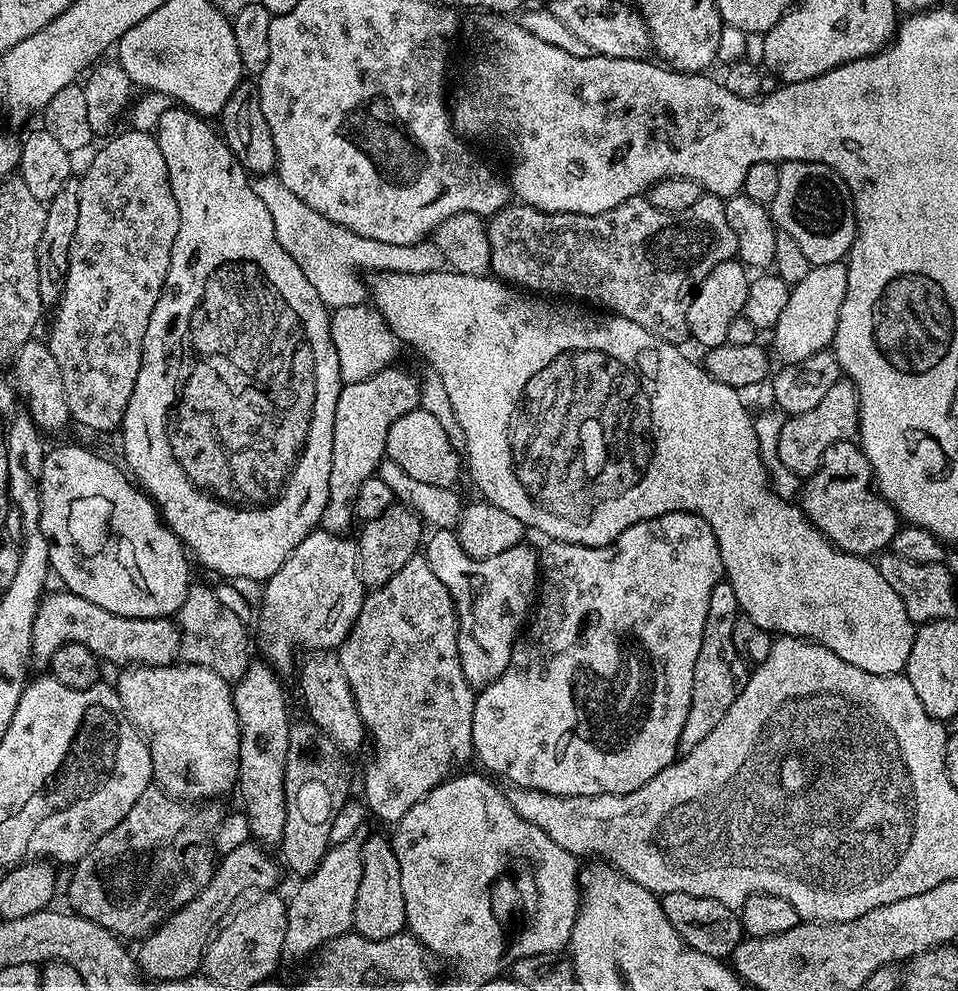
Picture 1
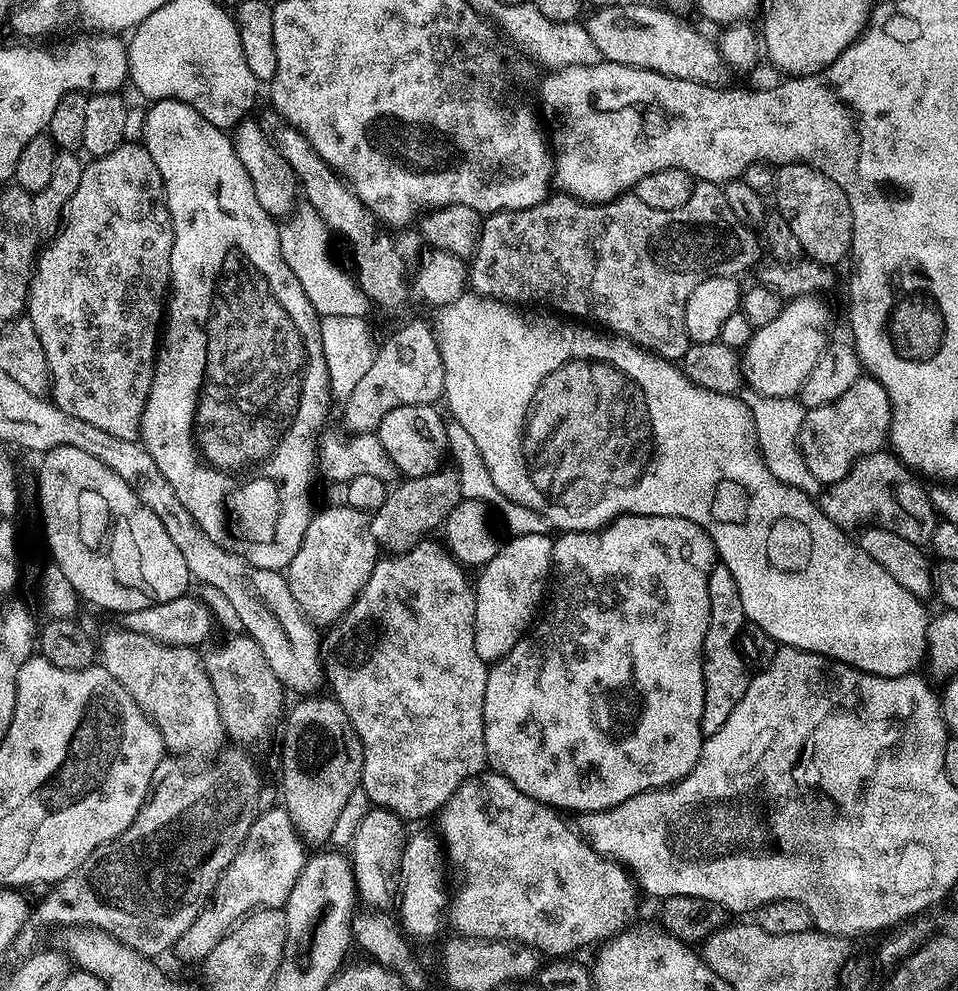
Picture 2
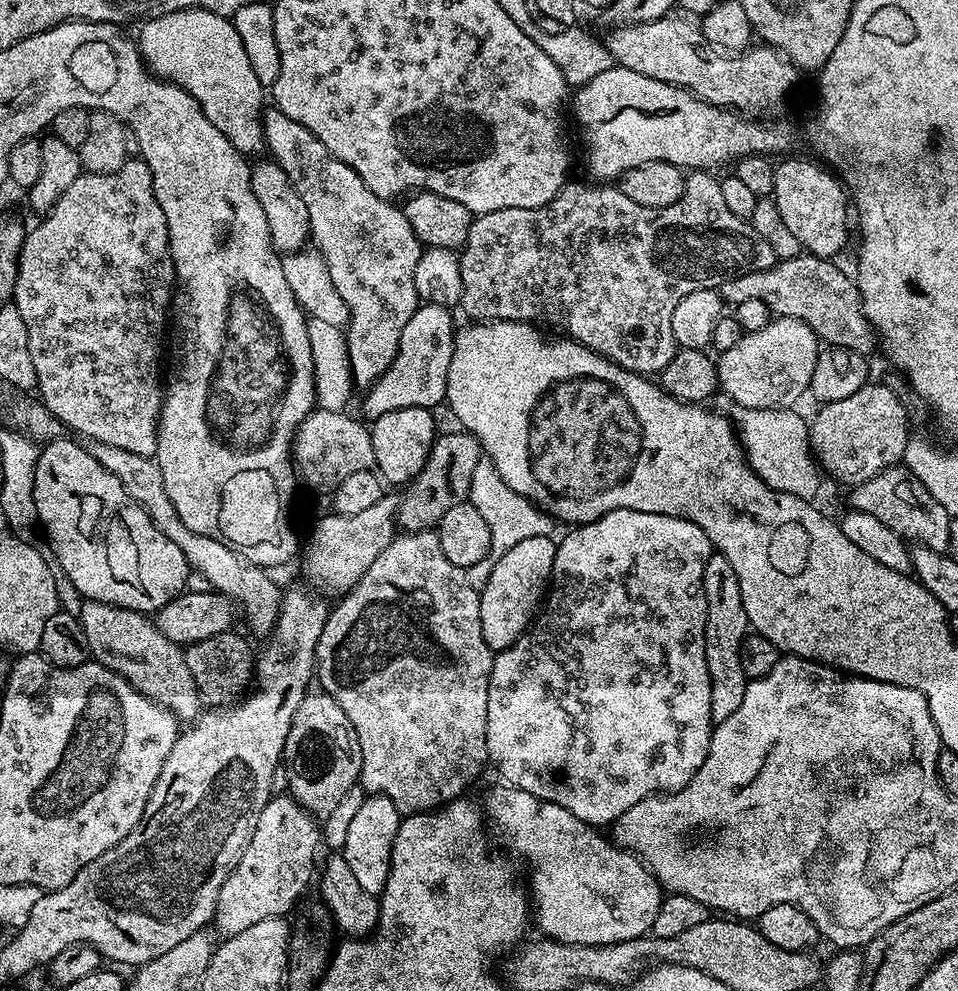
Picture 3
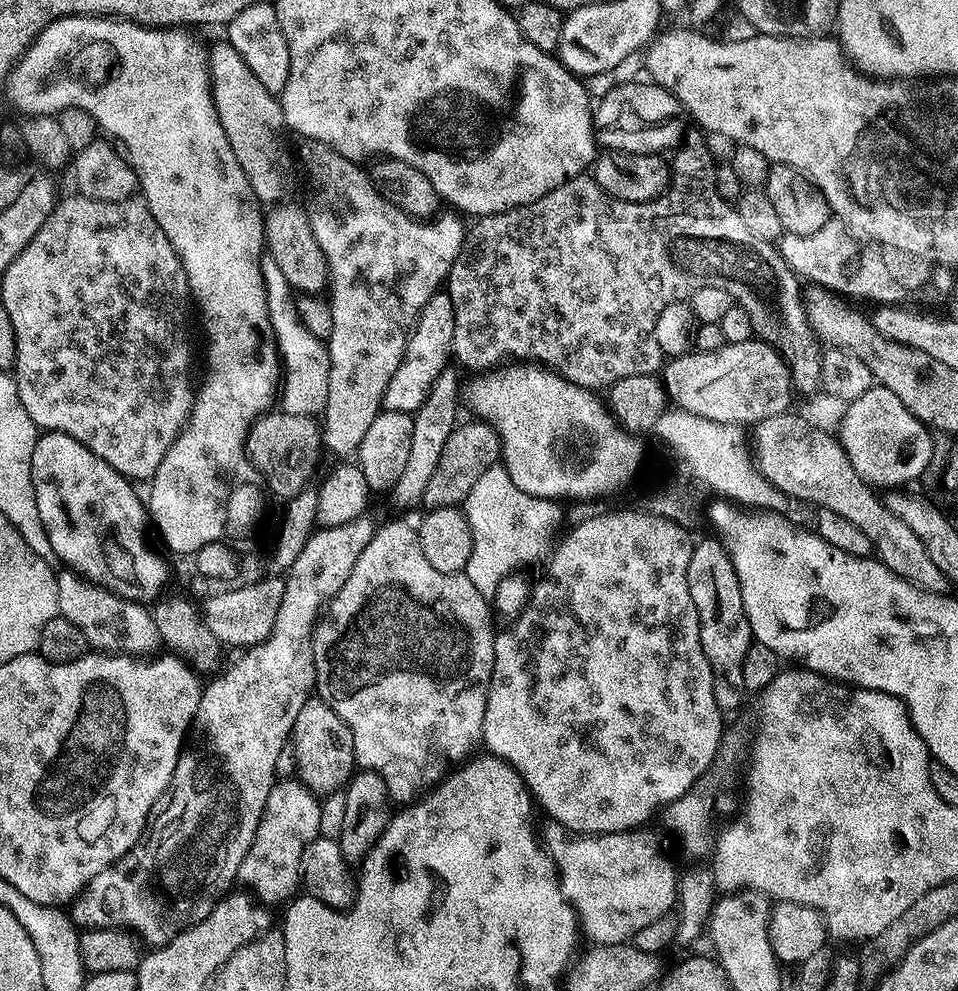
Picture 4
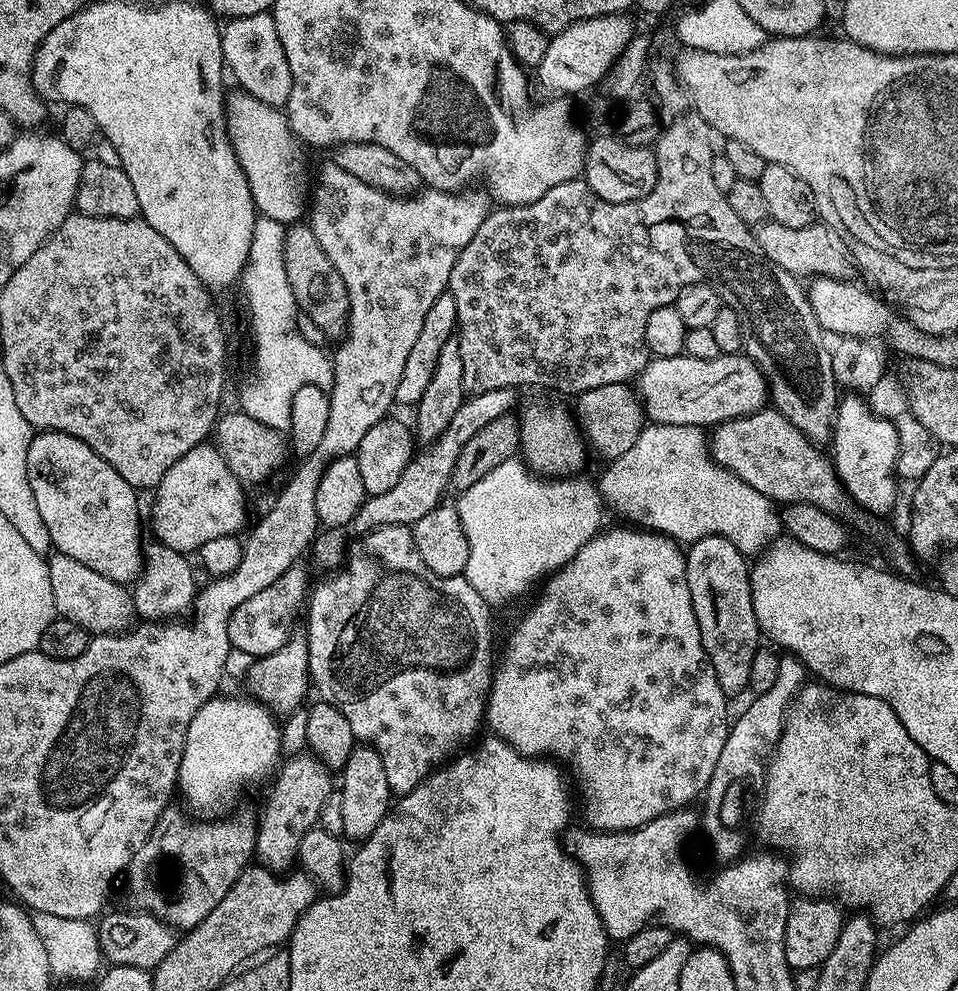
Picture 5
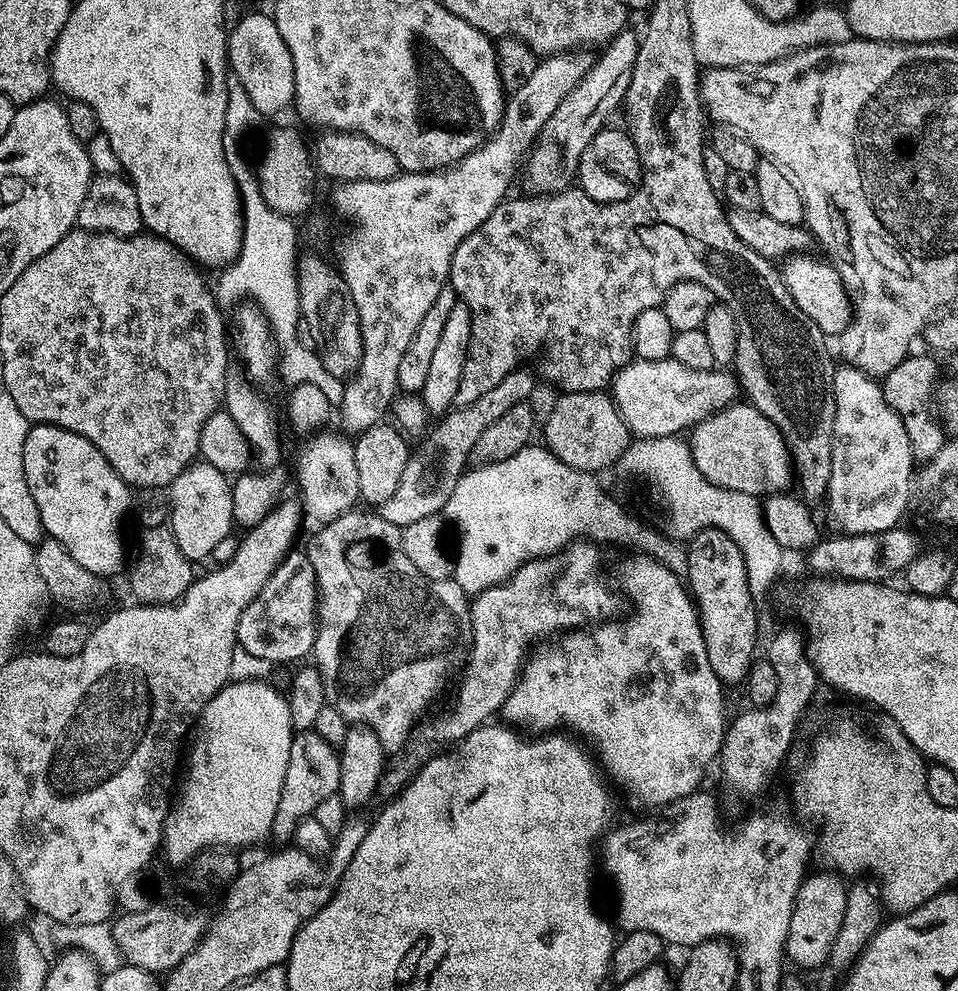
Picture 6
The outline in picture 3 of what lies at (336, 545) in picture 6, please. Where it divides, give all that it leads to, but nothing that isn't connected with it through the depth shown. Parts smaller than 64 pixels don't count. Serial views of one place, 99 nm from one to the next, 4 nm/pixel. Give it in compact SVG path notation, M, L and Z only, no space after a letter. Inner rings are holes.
M435 531L427 532L404 532L397 535L390 542L390 546L386 546L386 550L382 550L382 554L378 554L378 558L374 558L370 570L366 570L366 574L362 574L362 578L355 586L351 588L342 597L335 601L334 607L329 611L326 618L326 626L322 626L322 634L318 638L318 646L316 647L316 670L315 675L318 677L319 687L330 698L334 698L334 702L338 702L338 706L342 706L346 718L350 718L350 726L354 726L354 734L358 734L358 746L362 746L362 770L360 771L359 787L363 788L365 793L385 796L390 798L390 802L394 802L396 809L404 816L415 816L418 812L431 812L445 804L449 804L452 800L459 800L465 795L464 792L476 779L480 776L484 764L489 763L488 747L486 746L486 698L490 690L490 674L492 673L492 661L494 653L490 646L486 646L486 638L482 638L482 614L480 613L480 593L474 586L470 586L467 571L458 566L454 566L454 562L450 562L450 558L446 558L446 554L442 554L439 535Z

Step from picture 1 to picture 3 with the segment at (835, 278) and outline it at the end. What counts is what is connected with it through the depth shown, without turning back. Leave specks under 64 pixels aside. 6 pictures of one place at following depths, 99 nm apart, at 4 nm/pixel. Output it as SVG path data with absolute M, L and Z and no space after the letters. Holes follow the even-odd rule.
M789 316L769 319L762 330L743 333L730 350L719 353L716 360L719 391L740 404L741 409L793 407L795 400L811 389L816 357L821 351L821 341L806 322Z

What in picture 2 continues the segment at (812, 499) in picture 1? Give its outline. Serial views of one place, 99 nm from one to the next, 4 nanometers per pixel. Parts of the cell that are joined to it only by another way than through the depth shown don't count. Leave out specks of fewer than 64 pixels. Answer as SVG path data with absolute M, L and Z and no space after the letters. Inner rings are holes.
M888 450L871 452L852 463L852 468L838 482L827 485L818 497L821 510L839 528L845 530L863 530L865 528L881 528L890 530L890 534L898 534L898 538L906 538L906 542L914 542L918 546L929 543L938 523L937 509L932 507L929 489L919 484L921 481L897 457Z

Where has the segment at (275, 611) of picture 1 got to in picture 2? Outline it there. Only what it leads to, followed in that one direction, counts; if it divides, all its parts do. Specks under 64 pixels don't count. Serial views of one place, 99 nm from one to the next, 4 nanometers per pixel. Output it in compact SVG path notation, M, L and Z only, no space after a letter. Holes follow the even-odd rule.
M347 506L324 508L321 512L319 509L310 526L306 526L298 554L294 554L286 569L290 594L307 620L317 626L331 626L348 613L366 586L377 559L378 549L369 513Z

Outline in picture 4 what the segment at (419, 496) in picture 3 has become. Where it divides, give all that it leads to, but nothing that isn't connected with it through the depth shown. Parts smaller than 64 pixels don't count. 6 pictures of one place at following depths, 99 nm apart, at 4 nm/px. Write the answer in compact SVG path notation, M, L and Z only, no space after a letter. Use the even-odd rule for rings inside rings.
M457 423L450 434L446 446L442 450L442 458L438 458L438 470L434 470L434 478L426 482L426 494L422 501L425 509L454 508L467 501L470 490L474 490L474 482L482 478L487 468L497 467L500 455L500 439L489 424Z

